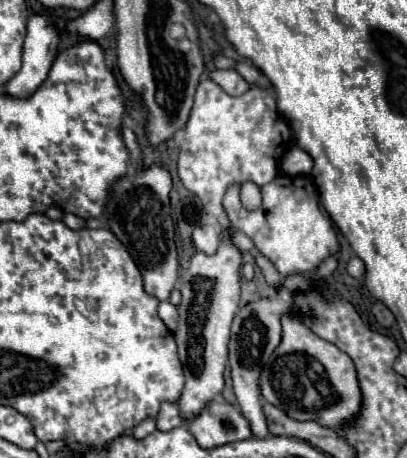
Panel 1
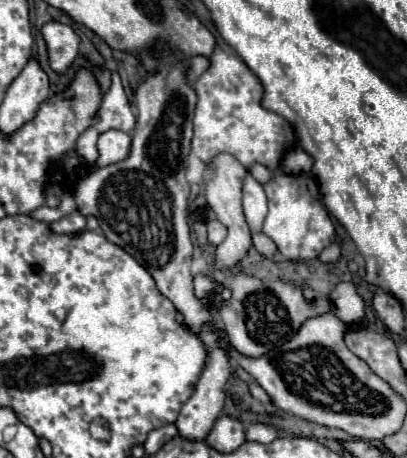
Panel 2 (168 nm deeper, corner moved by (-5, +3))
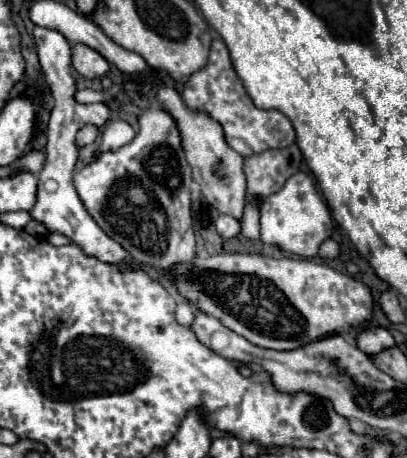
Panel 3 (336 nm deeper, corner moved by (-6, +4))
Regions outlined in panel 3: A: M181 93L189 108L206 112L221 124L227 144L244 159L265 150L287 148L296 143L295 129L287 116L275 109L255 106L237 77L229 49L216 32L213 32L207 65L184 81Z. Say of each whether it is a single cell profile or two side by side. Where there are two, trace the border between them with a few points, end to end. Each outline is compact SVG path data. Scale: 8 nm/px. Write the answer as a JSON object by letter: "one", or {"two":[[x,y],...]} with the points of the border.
{"A":"one"}

